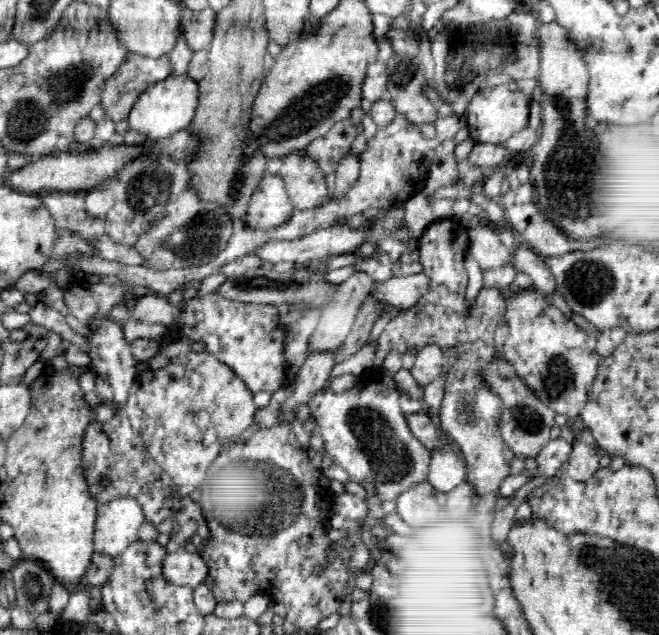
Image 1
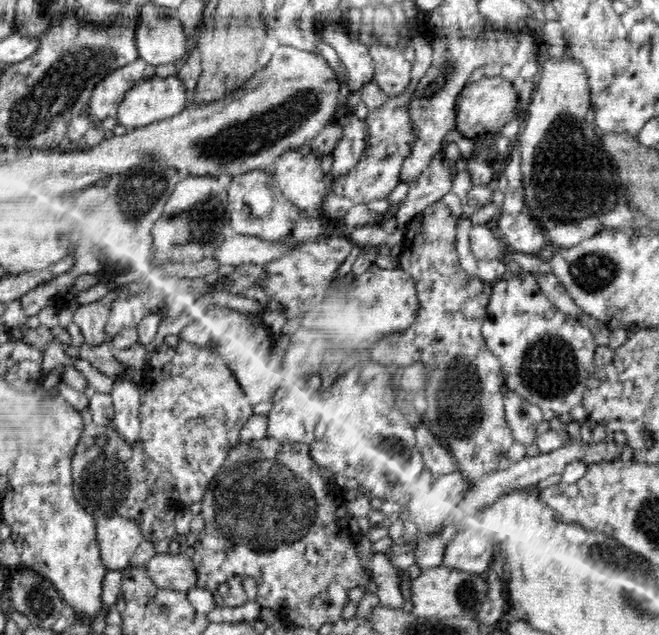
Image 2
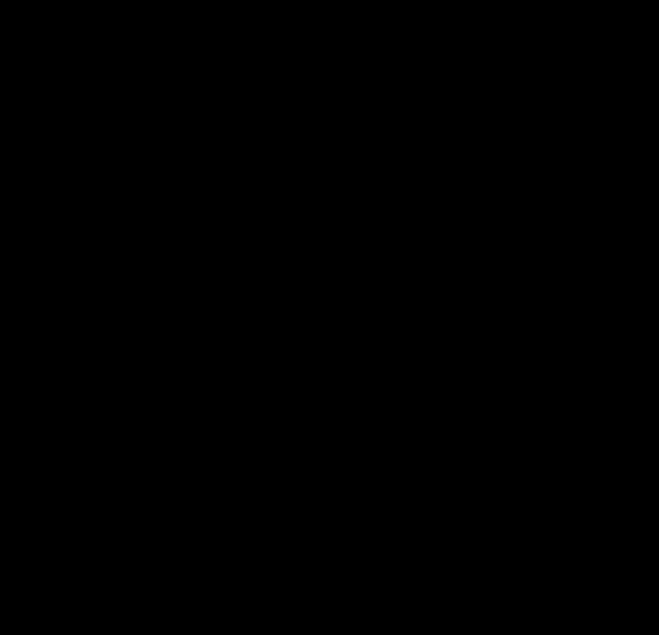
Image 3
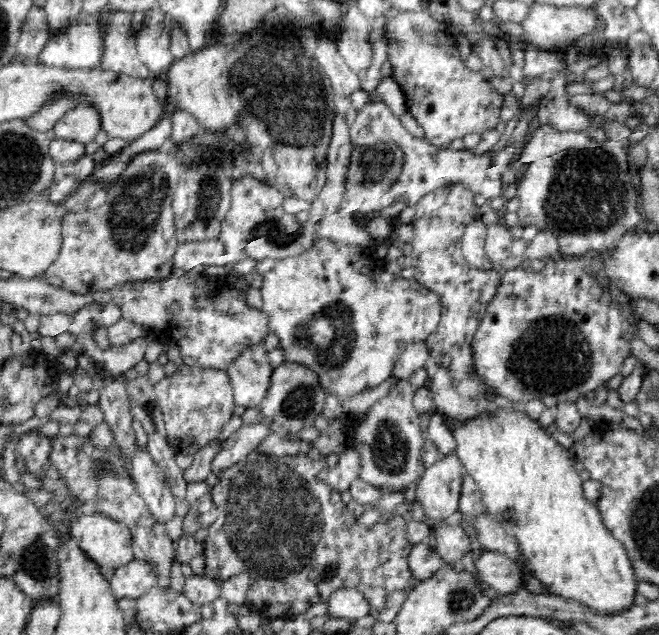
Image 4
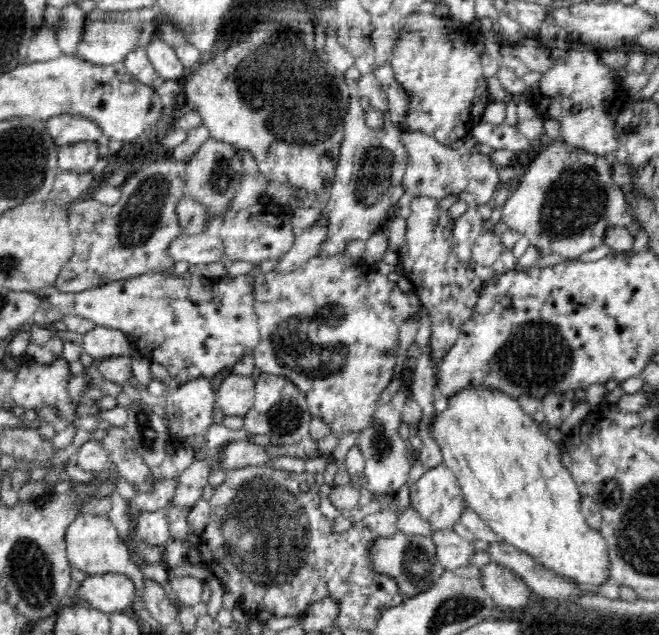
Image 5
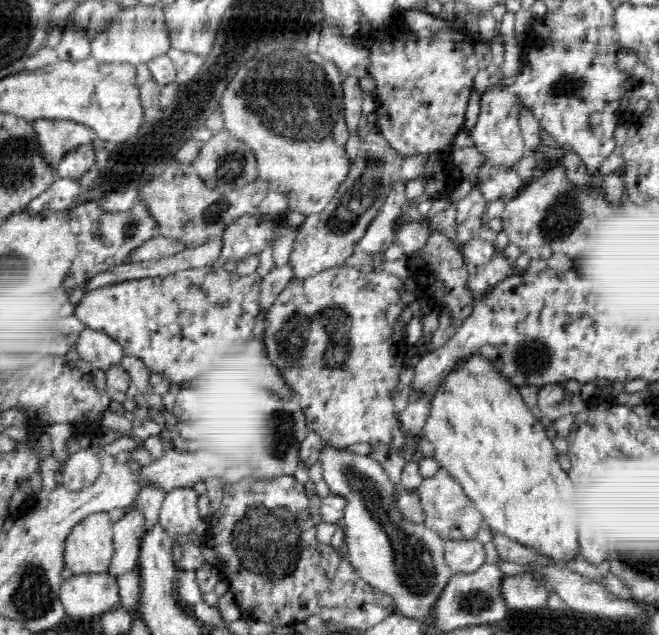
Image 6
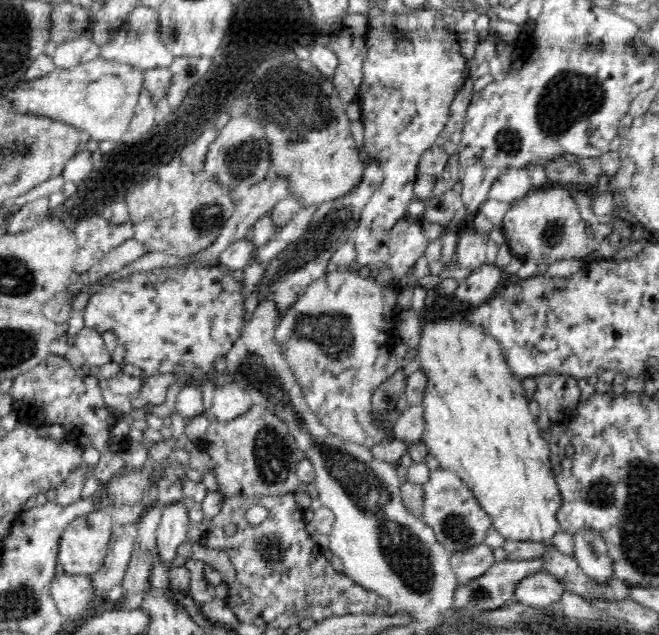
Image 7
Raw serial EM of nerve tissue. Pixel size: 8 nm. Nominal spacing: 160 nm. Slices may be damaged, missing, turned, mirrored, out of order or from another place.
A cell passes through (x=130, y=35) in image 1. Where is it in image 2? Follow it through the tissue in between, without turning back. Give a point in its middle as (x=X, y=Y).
(x=160, y=39)

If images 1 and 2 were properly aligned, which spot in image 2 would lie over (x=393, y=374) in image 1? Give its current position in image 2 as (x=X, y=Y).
(x=387, y=370)

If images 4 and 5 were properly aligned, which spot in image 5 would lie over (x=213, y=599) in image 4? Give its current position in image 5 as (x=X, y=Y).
(x=204, y=602)

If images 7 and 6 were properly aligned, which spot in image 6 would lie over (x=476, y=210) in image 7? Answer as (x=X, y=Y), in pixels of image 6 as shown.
(x=476, y=210)

